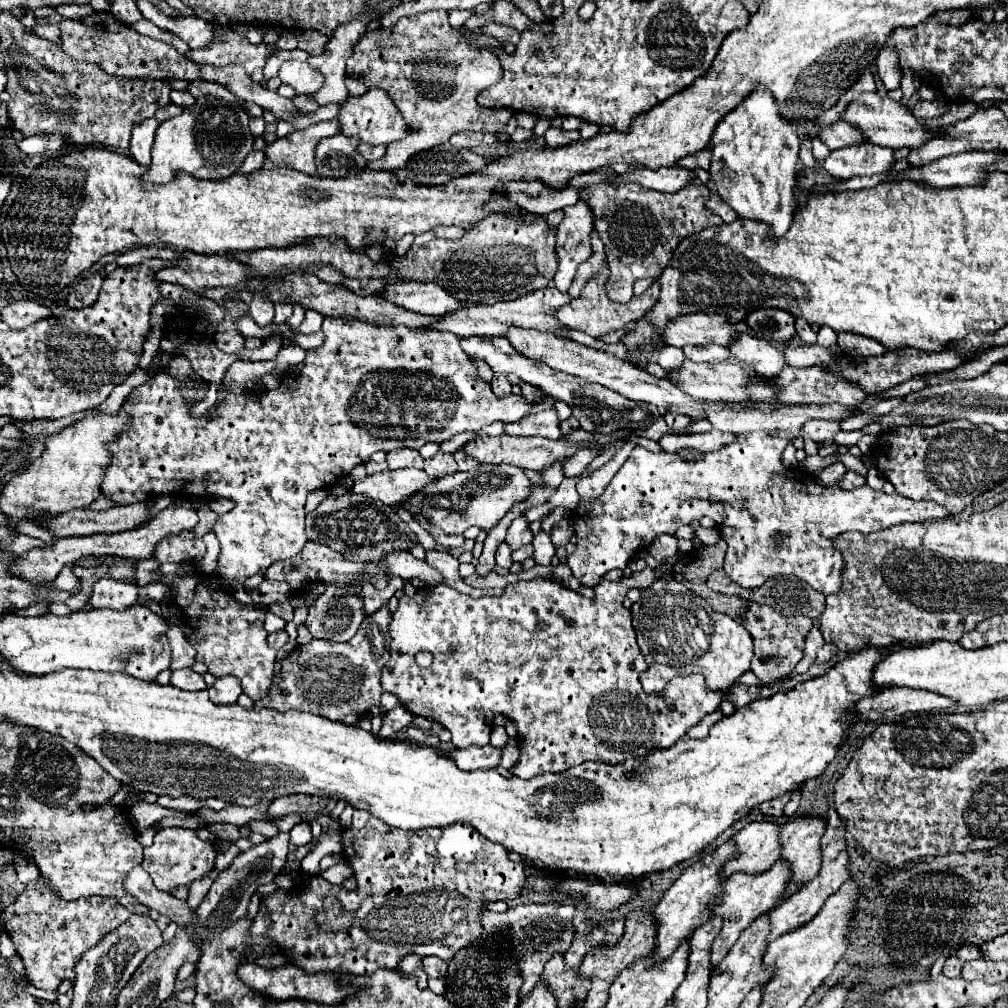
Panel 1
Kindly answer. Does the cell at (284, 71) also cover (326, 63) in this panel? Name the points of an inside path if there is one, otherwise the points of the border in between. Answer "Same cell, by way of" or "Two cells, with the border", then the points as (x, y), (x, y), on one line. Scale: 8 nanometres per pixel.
Two cells, with the border (307, 61), (310, 67), (322, 76), (321, 89), (318, 89), (314, 94), (308, 95)

